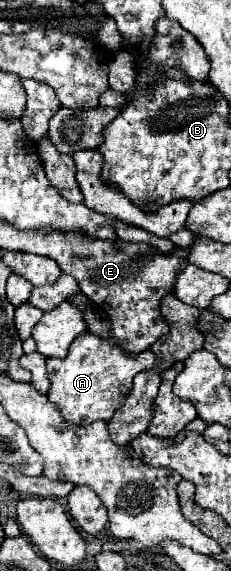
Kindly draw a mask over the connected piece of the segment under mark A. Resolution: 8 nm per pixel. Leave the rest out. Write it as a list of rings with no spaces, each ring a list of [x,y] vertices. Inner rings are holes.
[[[82,333],[72,341],[64,359],[50,357],[46,361],[50,391],[48,399],[58,407],[62,417],[76,425],[90,425],[94,421],[110,421],[114,411],[120,409],[132,389],[132,379],[144,369],[154,365],[150,349],[138,355],[126,355],[118,345],[104,341],[92,333]]]

